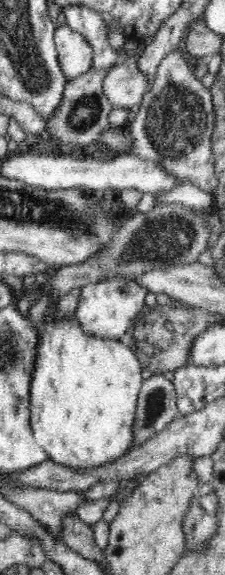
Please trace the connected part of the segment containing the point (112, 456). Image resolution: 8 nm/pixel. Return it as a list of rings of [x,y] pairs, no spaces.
[[[51,315],[51,321],[41,327],[41,343],[36,341],[37,357],[31,375],[31,385],[29,387],[29,425],[33,431],[33,439],[43,449],[43,453],[49,457],[47,460],[53,460],[55,463],[61,463],[65,467],[89,468],[101,467],[107,463],[113,463],[121,455],[131,450],[133,443],[133,421],[135,421],[135,407],[137,407],[137,397],[141,391],[143,379],[141,378],[142,365],[135,356],[134,351],[120,340],[107,339],[105,336],[90,335],[85,328],[78,322],[77,316],[71,319],[61,319],[57,321]]]

